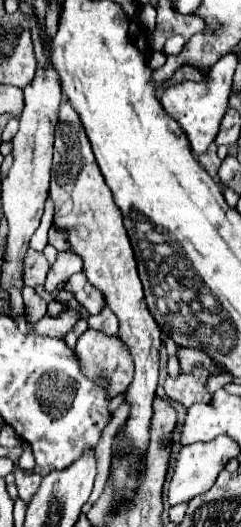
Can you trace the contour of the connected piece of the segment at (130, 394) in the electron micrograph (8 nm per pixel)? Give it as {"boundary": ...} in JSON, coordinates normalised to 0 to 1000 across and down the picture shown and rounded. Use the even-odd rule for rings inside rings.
{"boundary":[[[282,188],[249,195],[241,233],[232,233],[232,268],[224,268],[224,306],[216,306],[216,336],[207,336],[207,374],[224,381],[224,427],[282,446],[290,472],[340,488],[349,522],[365,533],[407,545],[465,594],[490,602],[498,624],[490,639],[531,658],[556,681],[556,715],[515,742],[515,761],[539,769],[531,795],[506,806],[498,841],[465,852],[465,917],[473,917],[473,954],[539,954],[556,947],[556,932],[573,932],[573,905],[589,901],[606,848],[622,833],[622,795],[631,795],[631,761],[656,731],[656,662],[664,620],[622,598],[573,510],[556,476],[531,454],[531,442],[506,427],[506,404],[456,370],[456,355],[423,340],[390,290],[373,283],[373,268],[357,260],[349,237],[290,199]]]}

